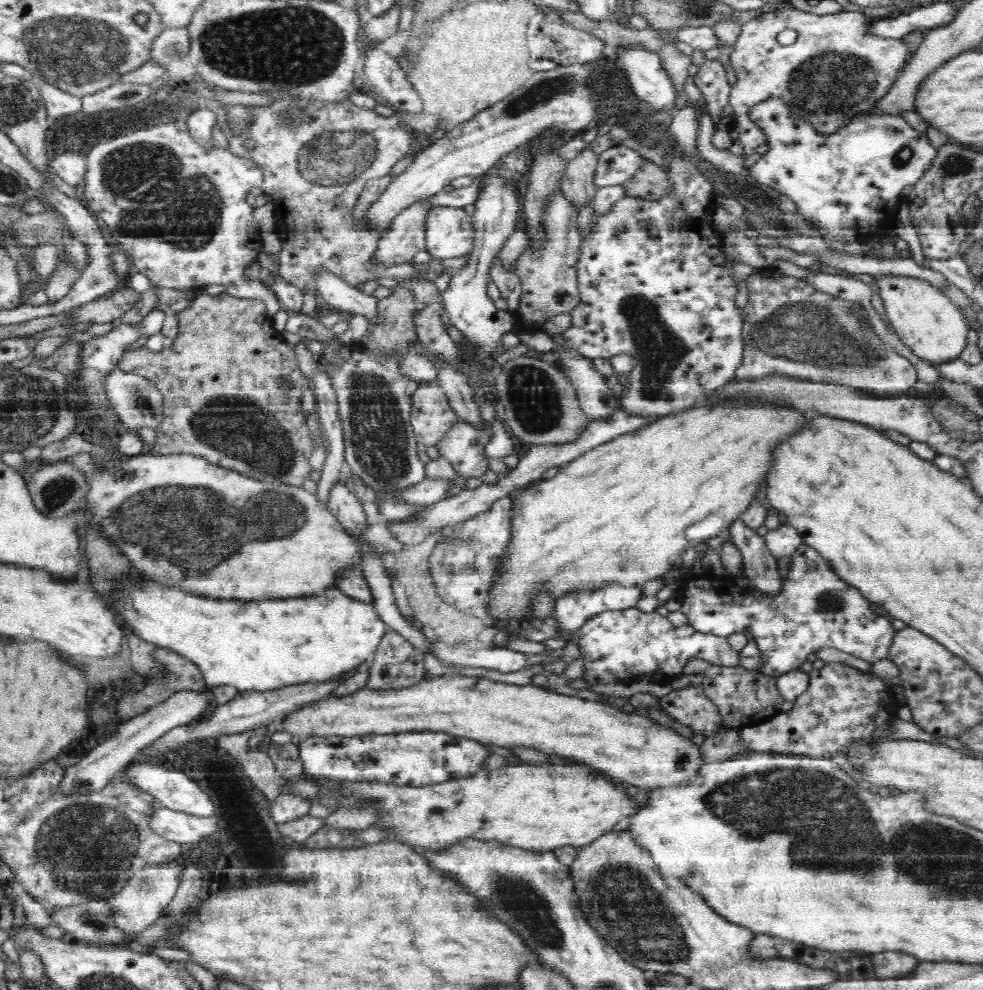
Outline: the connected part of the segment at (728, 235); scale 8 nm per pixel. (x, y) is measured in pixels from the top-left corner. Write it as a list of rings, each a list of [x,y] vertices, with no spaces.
[[[728,231],[723,235],[722,250],[728,261],[744,263],[754,267],[755,270],[770,266],[760,253],[760,246],[756,245],[754,235],[745,231]]]

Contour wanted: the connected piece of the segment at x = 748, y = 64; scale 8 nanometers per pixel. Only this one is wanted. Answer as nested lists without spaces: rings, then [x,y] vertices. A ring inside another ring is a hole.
[[[782,8],[777,11],[770,11],[769,13],[763,13],[742,25],[742,30],[738,40],[730,48],[730,66],[734,70],[736,75],[736,82],[731,86],[730,91],[730,106],[732,106],[732,114],[734,114],[734,124],[732,124],[732,130],[738,130],[738,142],[744,149],[745,154],[752,155],[754,150],[760,146],[760,144],[767,144],[767,136],[764,130],[760,128],[759,124],[750,119],[749,113],[753,107],[764,103],[764,100],[775,98],[781,98],[785,104],[794,104],[794,106],[800,106],[800,108],[790,108],[791,116],[800,118],[803,122],[808,122],[815,129],[817,133],[821,135],[834,134],[837,130],[840,130],[850,122],[850,118],[854,118],[856,114],[862,114],[862,112],[868,112],[870,108],[874,108],[875,104],[879,102],[883,95],[886,95],[888,89],[894,84],[894,81],[899,75],[899,71],[905,68],[905,65],[909,62],[911,55],[911,48],[908,44],[904,43],[902,38],[898,37],[884,37],[880,35],[872,35],[872,32],[868,32],[868,26],[870,18],[860,11],[841,11],[834,14],[816,15],[815,13],[808,13],[796,8]],[[786,28],[792,28],[797,32],[796,42],[790,45],[783,46],[778,43],[778,34]]]

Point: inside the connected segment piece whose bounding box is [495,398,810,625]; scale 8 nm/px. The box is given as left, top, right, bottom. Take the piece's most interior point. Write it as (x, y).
(625, 511)

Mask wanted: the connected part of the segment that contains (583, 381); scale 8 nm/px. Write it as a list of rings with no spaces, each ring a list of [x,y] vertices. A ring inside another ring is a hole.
[[[560,335],[553,340],[553,353],[566,373],[585,414],[593,420],[606,418],[619,410],[616,396],[606,383],[606,377],[594,368],[593,359],[578,353],[578,350],[564,345],[565,338]]]

